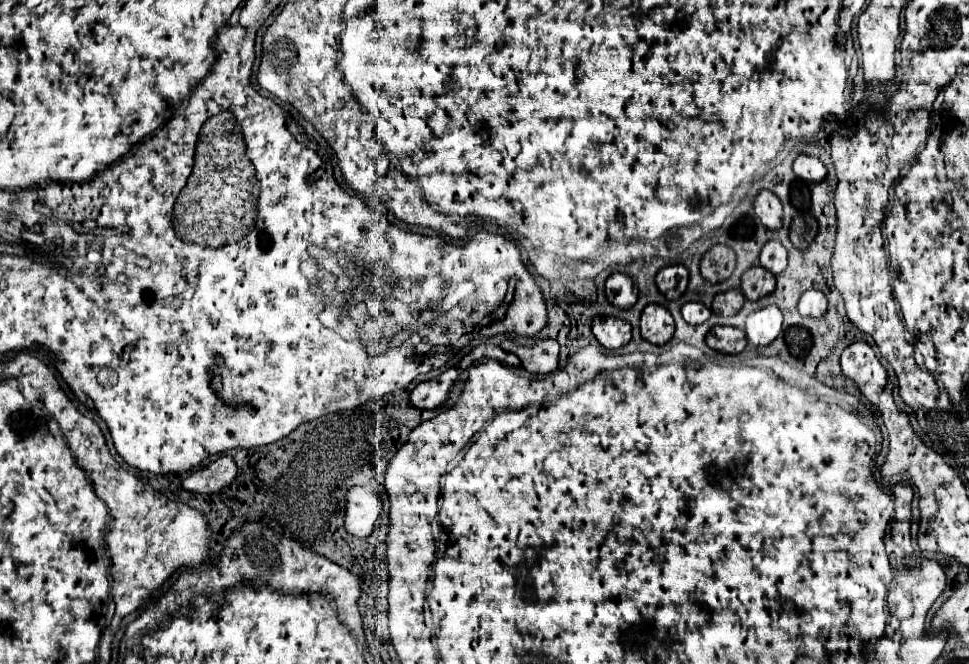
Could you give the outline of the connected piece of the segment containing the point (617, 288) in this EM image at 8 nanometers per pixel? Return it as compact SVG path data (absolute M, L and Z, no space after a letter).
M619 272L611 274L605 284L605 294L613 306L623 310L633 308L637 302L637 286L631 282L627 274L619 274Z

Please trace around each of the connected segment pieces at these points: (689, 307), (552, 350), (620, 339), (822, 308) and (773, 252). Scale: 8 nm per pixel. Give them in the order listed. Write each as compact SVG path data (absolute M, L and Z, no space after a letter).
M687 302L681 308L681 314L683 314L683 320L689 324L703 324L711 316L711 310L701 302Z
M505 340L501 342L501 348L517 354L523 368L533 374L549 374L555 372L559 366L559 344L555 340L535 342L531 346L519 346L511 340Z
M595 318L593 320L593 334L605 348L621 348L631 340L631 324L617 320L617 318Z
M807 290L799 300L799 314L809 318L821 318L827 312L827 298L819 290Z
M769 240L761 250L761 266L771 274L781 274L787 268L787 250L779 240Z

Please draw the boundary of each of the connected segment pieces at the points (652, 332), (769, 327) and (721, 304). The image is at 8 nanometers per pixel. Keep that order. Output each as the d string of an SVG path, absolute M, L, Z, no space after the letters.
M649 304L643 314L641 314L641 336L655 344L655 346L665 346L675 332L673 316L667 312L667 308L659 304Z
M767 306L749 314L745 324L747 342L753 346L769 346L777 338L781 324L783 324L783 316L775 306Z
M727 290L713 298L711 308L719 316L735 316L741 310L743 302L745 302L745 296L741 290Z

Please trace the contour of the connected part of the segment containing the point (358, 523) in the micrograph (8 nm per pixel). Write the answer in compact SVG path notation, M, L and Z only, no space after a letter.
M353 486L347 492L347 512L345 512L345 528L349 534L367 538L375 522L379 520L383 510L383 504L379 496L373 490L367 490L363 486Z

